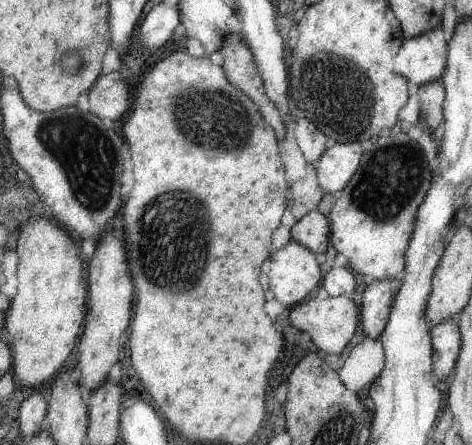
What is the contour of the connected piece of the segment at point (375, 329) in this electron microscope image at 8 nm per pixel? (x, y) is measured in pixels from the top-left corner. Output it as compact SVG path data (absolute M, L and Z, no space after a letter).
M376 280L366 286L362 294L363 328L365 336L378 340L386 330L396 295L399 294L403 281Z

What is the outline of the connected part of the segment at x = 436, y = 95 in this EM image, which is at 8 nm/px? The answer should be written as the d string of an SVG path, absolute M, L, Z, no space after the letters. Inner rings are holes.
M441 80L422 84L418 89L419 114L430 130L436 130L443 120L445 90Z

